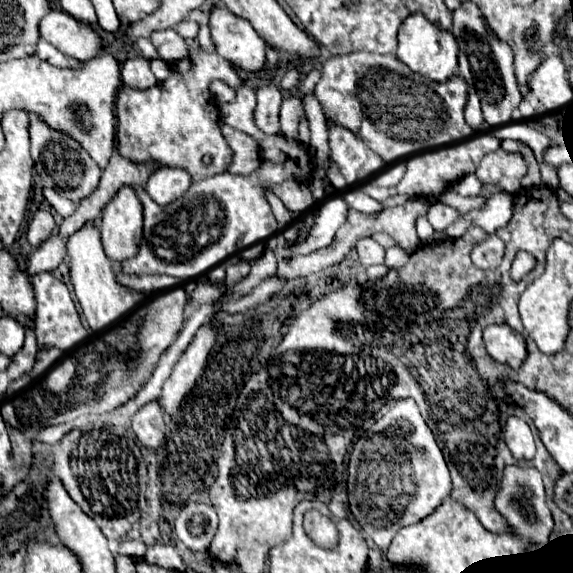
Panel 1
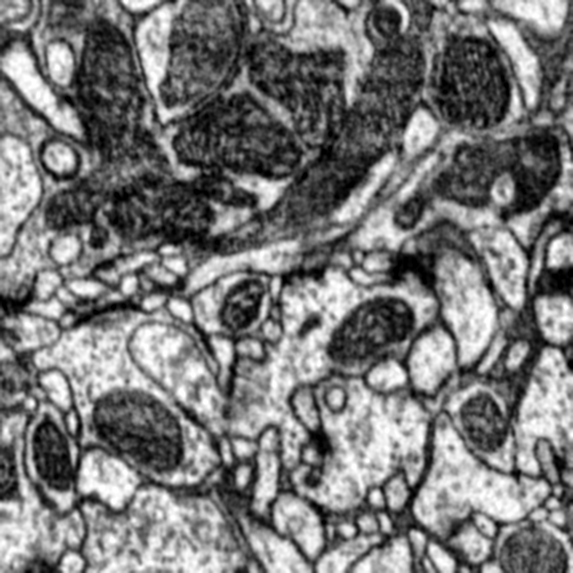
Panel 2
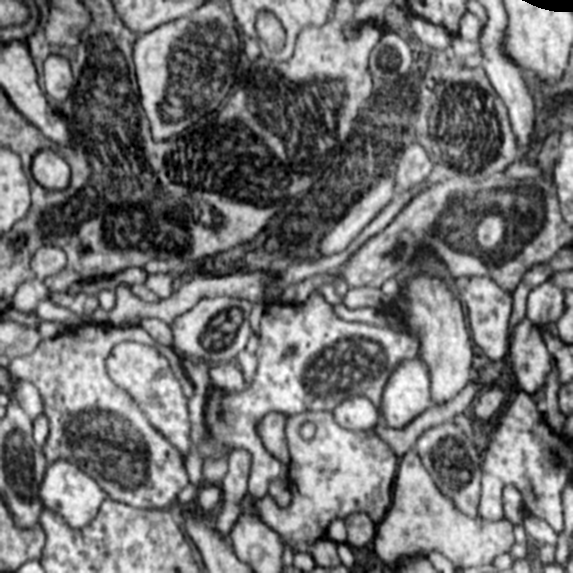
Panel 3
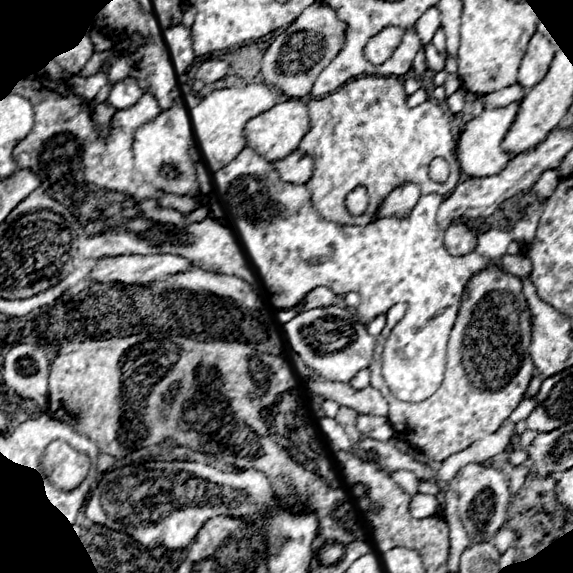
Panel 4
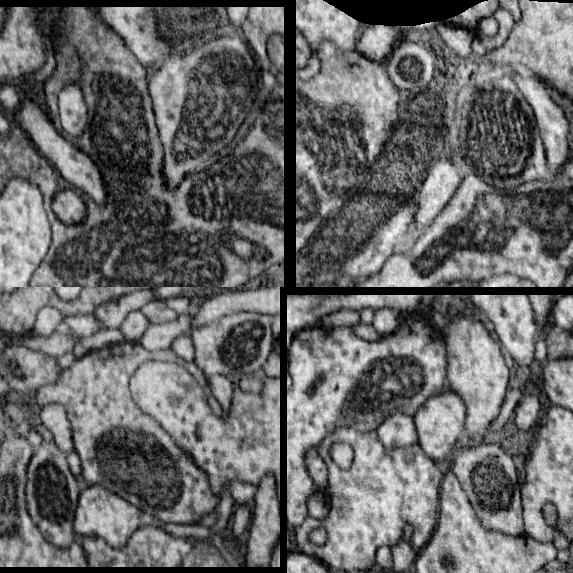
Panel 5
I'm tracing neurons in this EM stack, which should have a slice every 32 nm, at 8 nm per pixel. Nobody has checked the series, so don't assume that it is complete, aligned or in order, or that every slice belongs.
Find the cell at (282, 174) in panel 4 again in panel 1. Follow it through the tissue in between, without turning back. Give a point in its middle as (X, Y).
(164, 185)

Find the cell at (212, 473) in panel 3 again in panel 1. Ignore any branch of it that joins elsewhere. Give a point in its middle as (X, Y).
(291, 110)

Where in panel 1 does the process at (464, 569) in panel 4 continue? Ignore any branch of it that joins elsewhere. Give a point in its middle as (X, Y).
(569, 181)

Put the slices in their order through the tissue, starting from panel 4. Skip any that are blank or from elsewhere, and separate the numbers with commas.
4, 5, 2, 3, 1

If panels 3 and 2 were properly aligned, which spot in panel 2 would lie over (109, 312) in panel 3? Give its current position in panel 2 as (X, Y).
(130, 296)

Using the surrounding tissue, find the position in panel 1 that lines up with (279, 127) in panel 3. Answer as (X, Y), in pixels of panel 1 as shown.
(291, 434)

